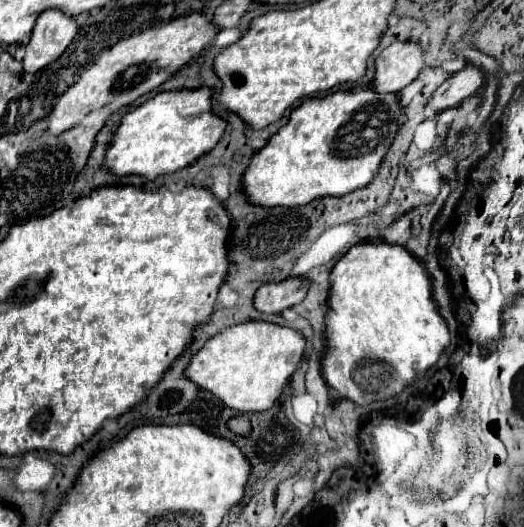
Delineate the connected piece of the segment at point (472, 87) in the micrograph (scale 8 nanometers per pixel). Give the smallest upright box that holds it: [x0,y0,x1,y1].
[428,64,484,112]

